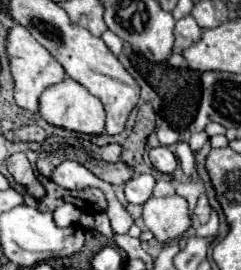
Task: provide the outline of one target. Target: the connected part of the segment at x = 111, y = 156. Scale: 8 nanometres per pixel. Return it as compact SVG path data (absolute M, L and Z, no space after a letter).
M108 144L102 148L94 148L94 158L104 160L104 162L120 162L122 146L120 144Z

